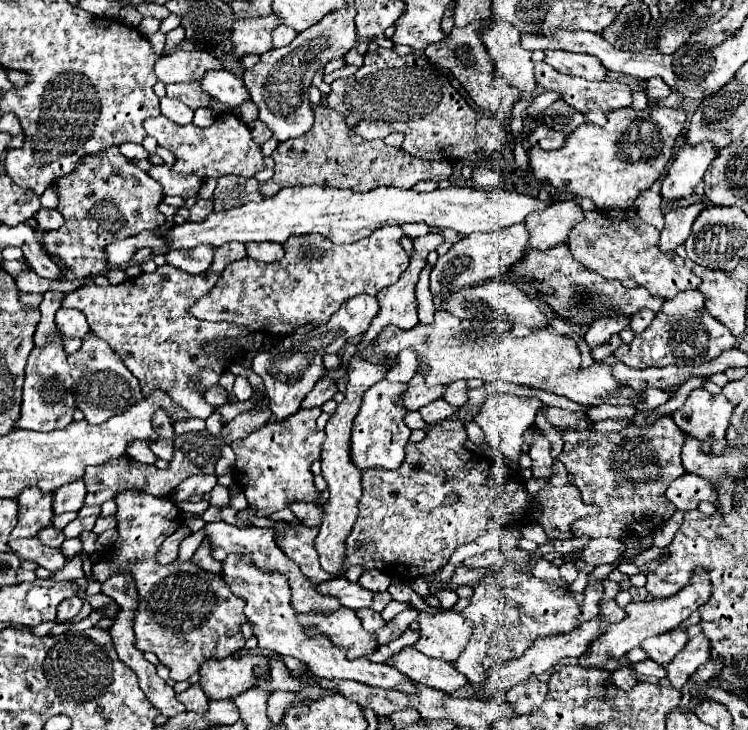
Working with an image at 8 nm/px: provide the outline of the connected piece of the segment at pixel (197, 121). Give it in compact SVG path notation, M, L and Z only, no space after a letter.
M198 108L194 112L193 123L194 125L202 128L209 127L214 123L215 116L212 111L208 108Z

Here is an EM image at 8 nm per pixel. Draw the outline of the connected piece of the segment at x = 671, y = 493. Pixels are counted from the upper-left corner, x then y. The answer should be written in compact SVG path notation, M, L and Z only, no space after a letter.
M684 473L674 479L666 491L666 499L676 505L678 511L694 511L700 501L716 501L716 493L712 491L712 483L694 475Z

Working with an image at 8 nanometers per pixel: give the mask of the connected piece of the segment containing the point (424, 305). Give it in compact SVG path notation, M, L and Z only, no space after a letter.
M426 263L424 269L420 271L420 281L416 283L416 297L418 297L418 319L422 323L434 323L434 301L428 289L428 275L432 271L432 265Z

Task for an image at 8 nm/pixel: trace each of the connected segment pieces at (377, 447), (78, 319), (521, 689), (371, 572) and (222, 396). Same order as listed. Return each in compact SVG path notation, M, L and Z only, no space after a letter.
M382 379L380 383L376 383L366 391L358 419L354 419L352 443L350 443L354 463L358 463L360 469L368 469L368 467L398 469L402 465L404 447L412 433L410 427L404 423L408 411L402 405L398 405L398 401L406 391L408 391L408 383L392 383L388 379Z
M58 309L56 313L56 325L66 337L84 337L90 329L86 323L86 317L78 309Z
M528 679L526 683L520 683L520 685L514 685L506 697L508 697L508 703L514 711L518 709L526 709L528 713L530 711L536 711L544 699L546 699L546 691L548 685L540 679Z
M368 569L362 573L362 577L358 579L358 583L370 591L386 591L388 585L390 585L392 577L384 571L378 571L378 569Z
M218 385L216 387L212 387L212 389L208 389L206 393L204 393L204 397L206 397L206 401L210 403L210 405L222 405L222 403L226 403L226 391L224 389L220 389Z

